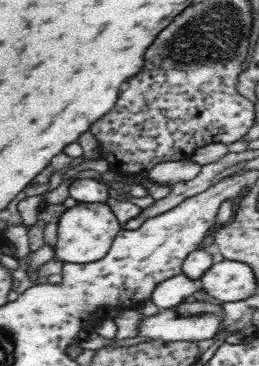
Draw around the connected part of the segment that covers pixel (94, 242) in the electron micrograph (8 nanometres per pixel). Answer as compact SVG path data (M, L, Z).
M76 202L72 208L64 210L58 218L58 238L56 238L56 256L66 264L94 262L108 254L114 238L120 234L120 222L112 212L112 206L106 202Z

